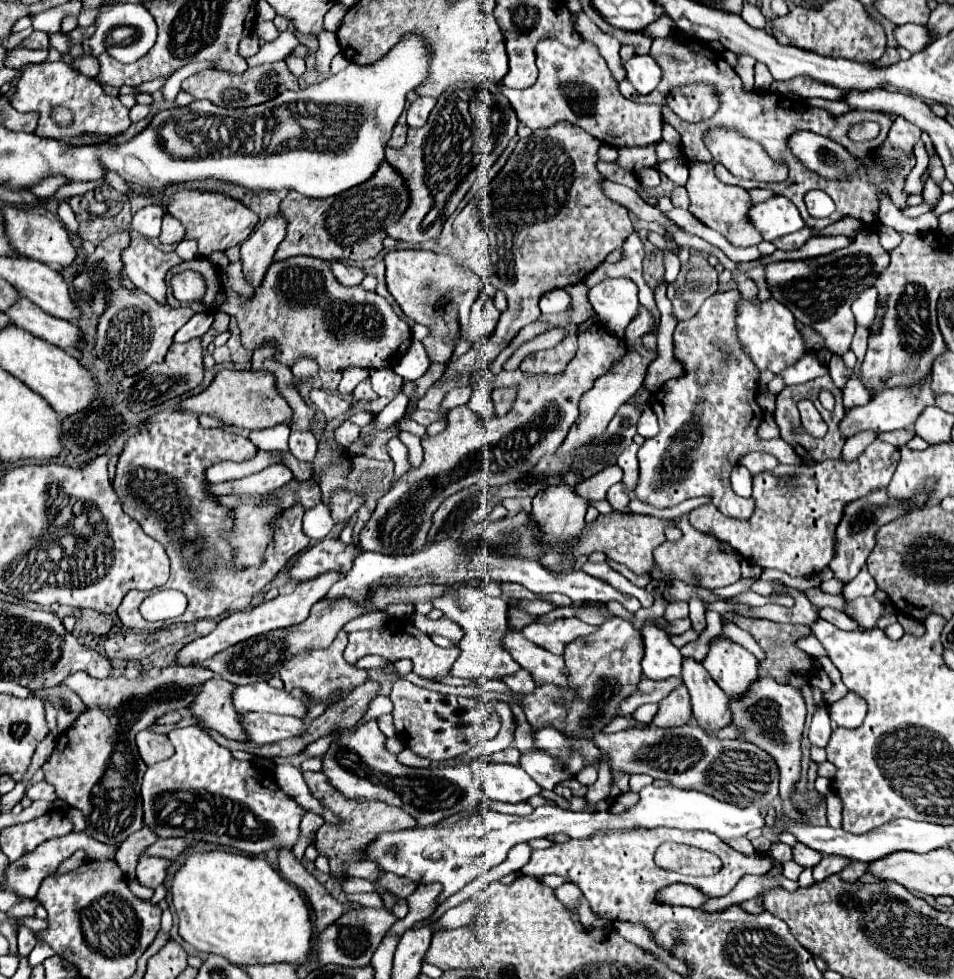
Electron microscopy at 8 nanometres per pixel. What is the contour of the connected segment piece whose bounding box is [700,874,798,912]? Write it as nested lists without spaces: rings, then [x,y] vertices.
[[[744,876],[744,880],[740,880],[736,884],[736,888],[726,894],[724,898],[716,898],[716,900],[708,900],[704,906],[700,906],[702,912],[722,912],[730,906],[740,906],[742,902],[746,900],[752,900],[756,896],[760,896],[762,892],[770,890],[770,888],[776,888],[776,886],[782,886],[782,888],[788,888],[788,890],[796,890],[798,884],[784,878],[784,876]]]

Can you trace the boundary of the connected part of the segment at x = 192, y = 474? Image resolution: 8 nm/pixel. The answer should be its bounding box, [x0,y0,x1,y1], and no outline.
[112,410,310,630]

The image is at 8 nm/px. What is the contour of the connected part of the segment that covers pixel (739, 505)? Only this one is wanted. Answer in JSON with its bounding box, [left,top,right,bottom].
[634,290,800,520]

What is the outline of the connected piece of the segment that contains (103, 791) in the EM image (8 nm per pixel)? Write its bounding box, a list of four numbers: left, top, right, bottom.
[42,666,214,844]

